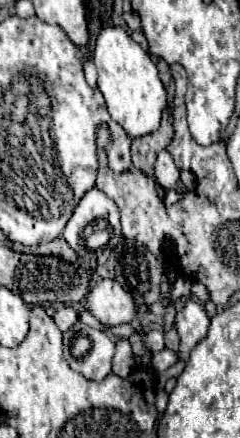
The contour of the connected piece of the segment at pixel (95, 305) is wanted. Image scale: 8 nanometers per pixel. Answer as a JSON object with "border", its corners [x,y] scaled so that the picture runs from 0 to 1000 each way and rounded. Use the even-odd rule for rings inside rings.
{"border":[[[429,637],[388,651],[354,678],[354,701],[446,747],[546,737],[571,715],[546,674],[479,637]]]}

